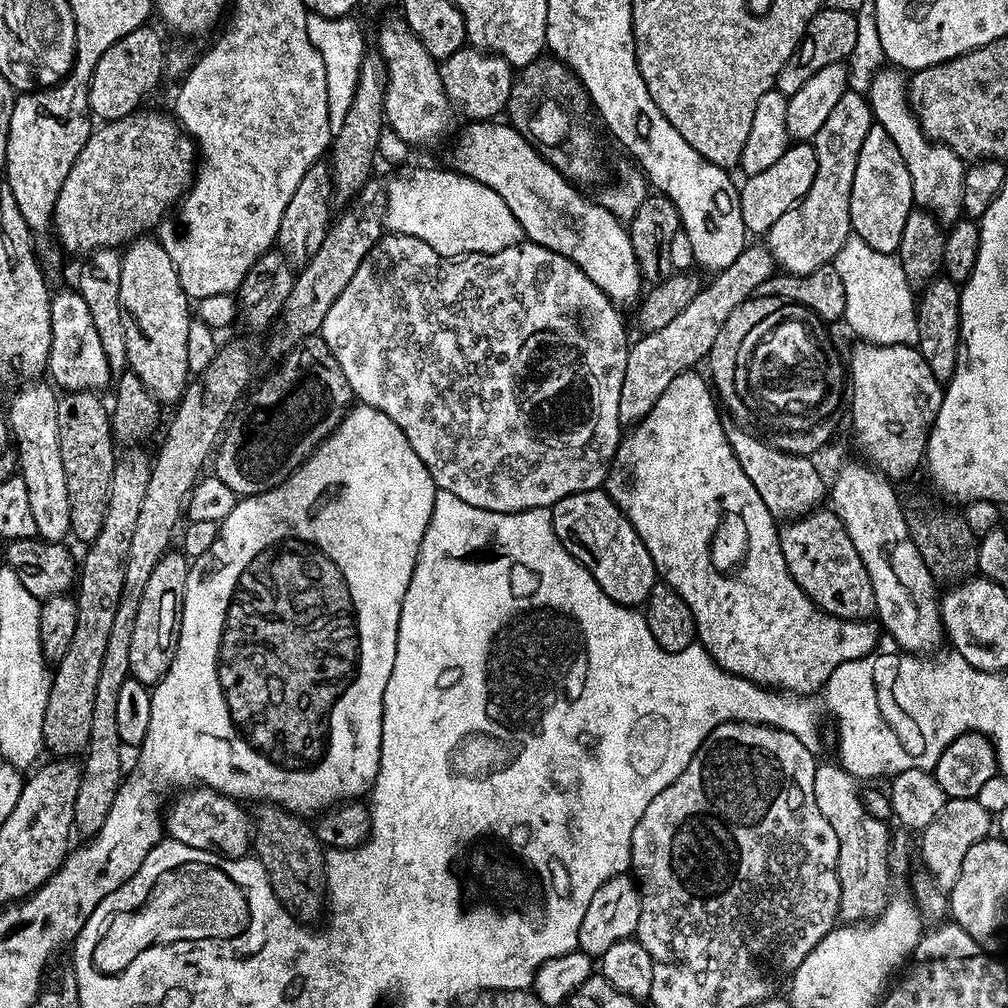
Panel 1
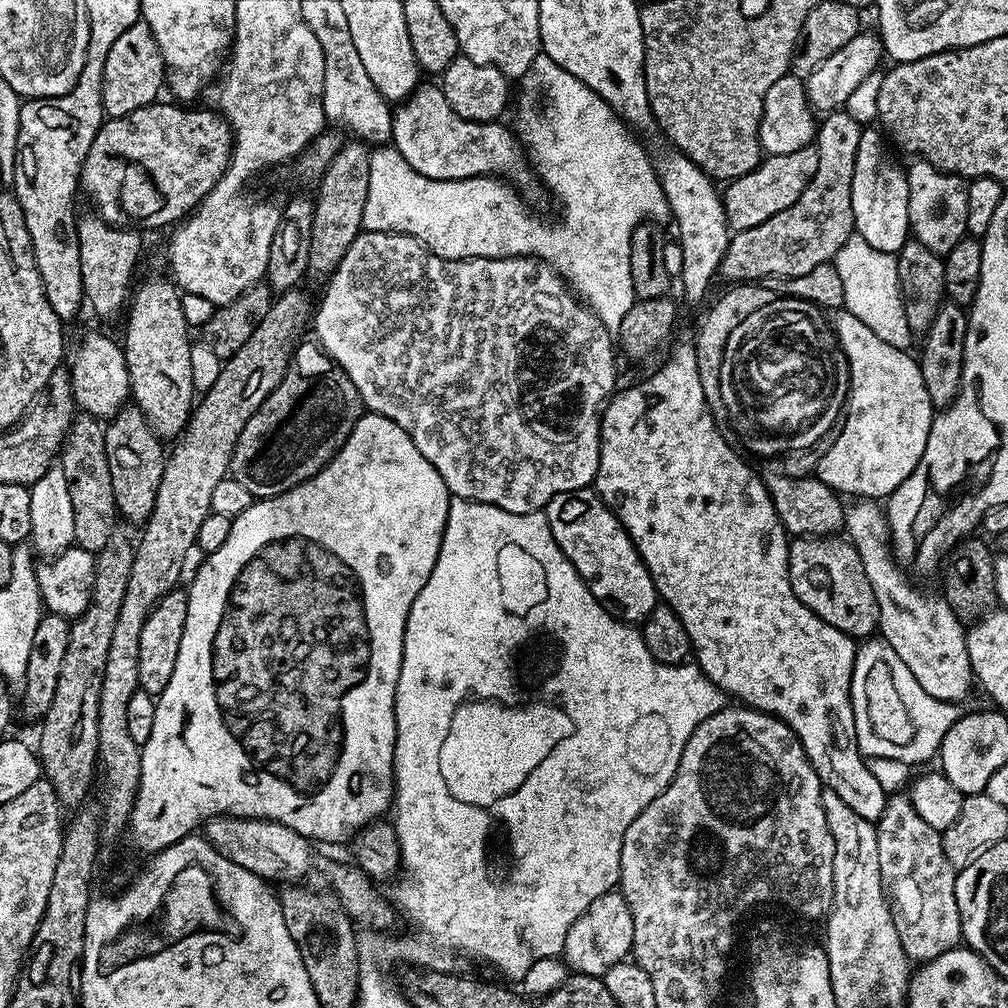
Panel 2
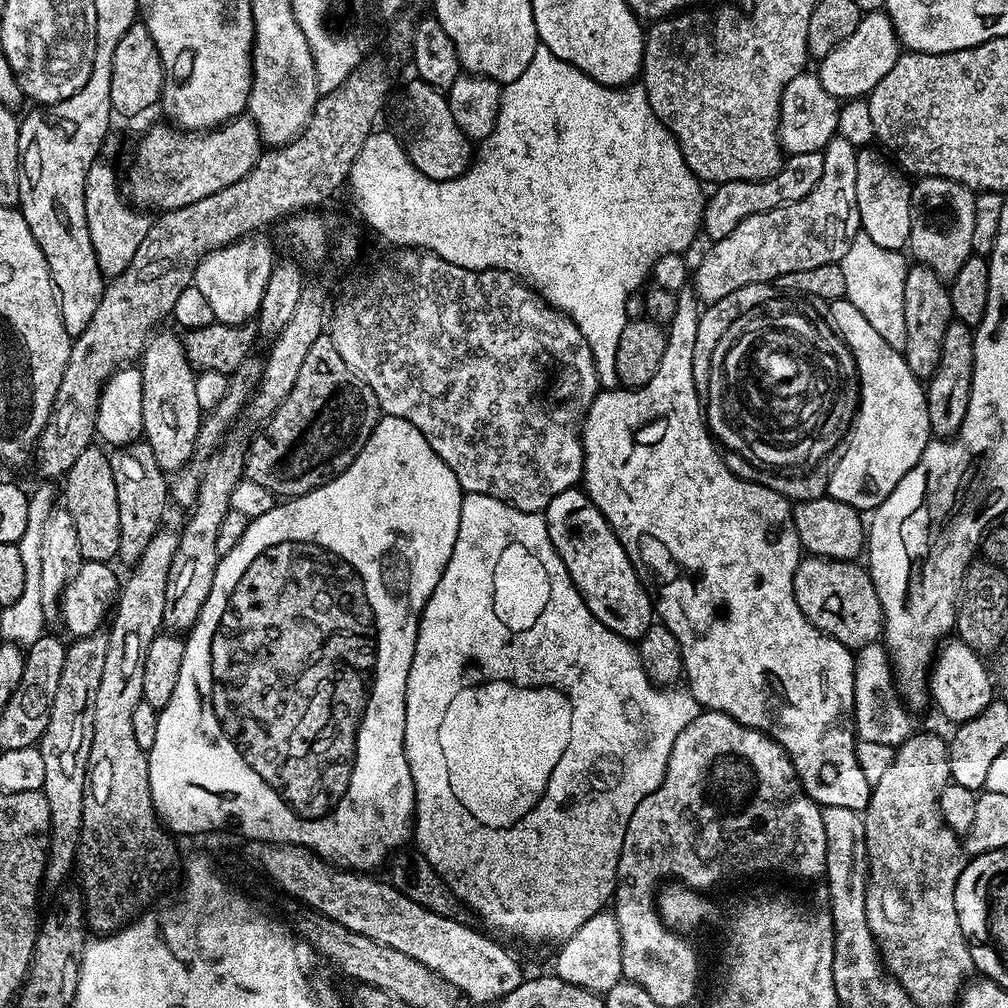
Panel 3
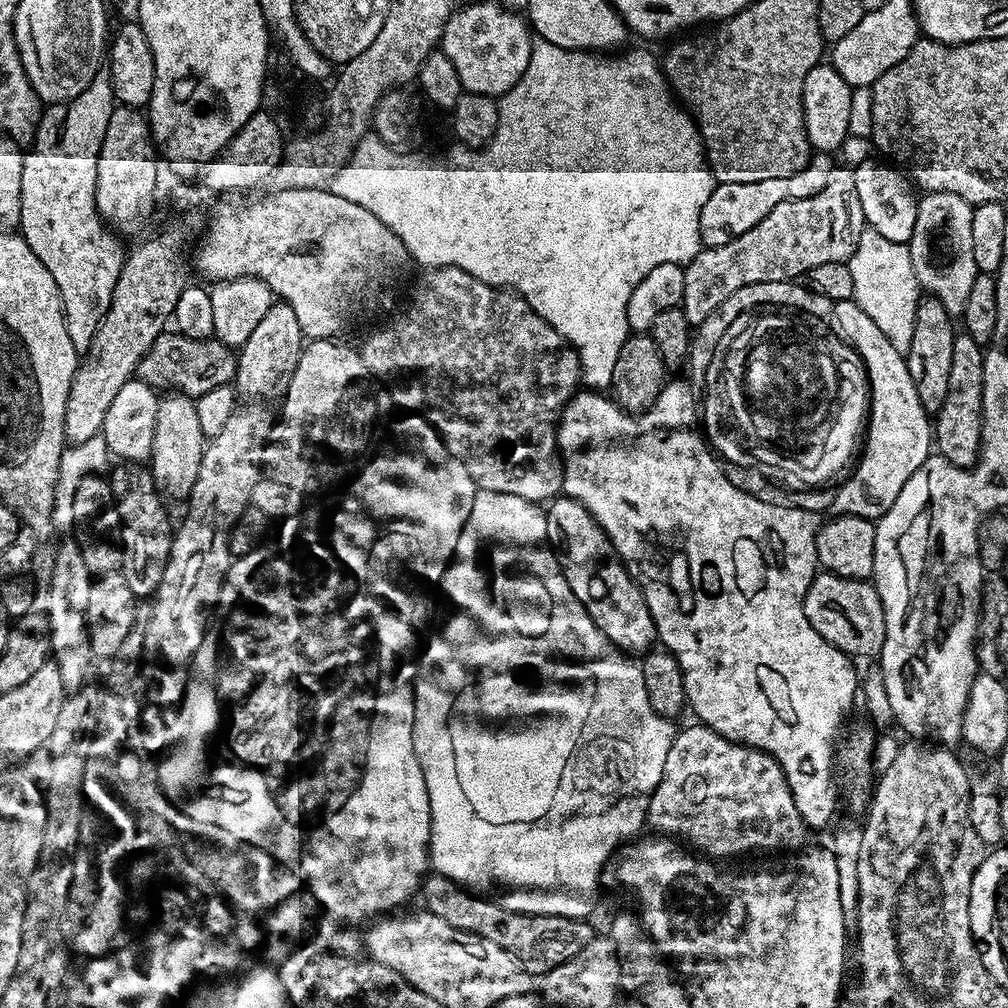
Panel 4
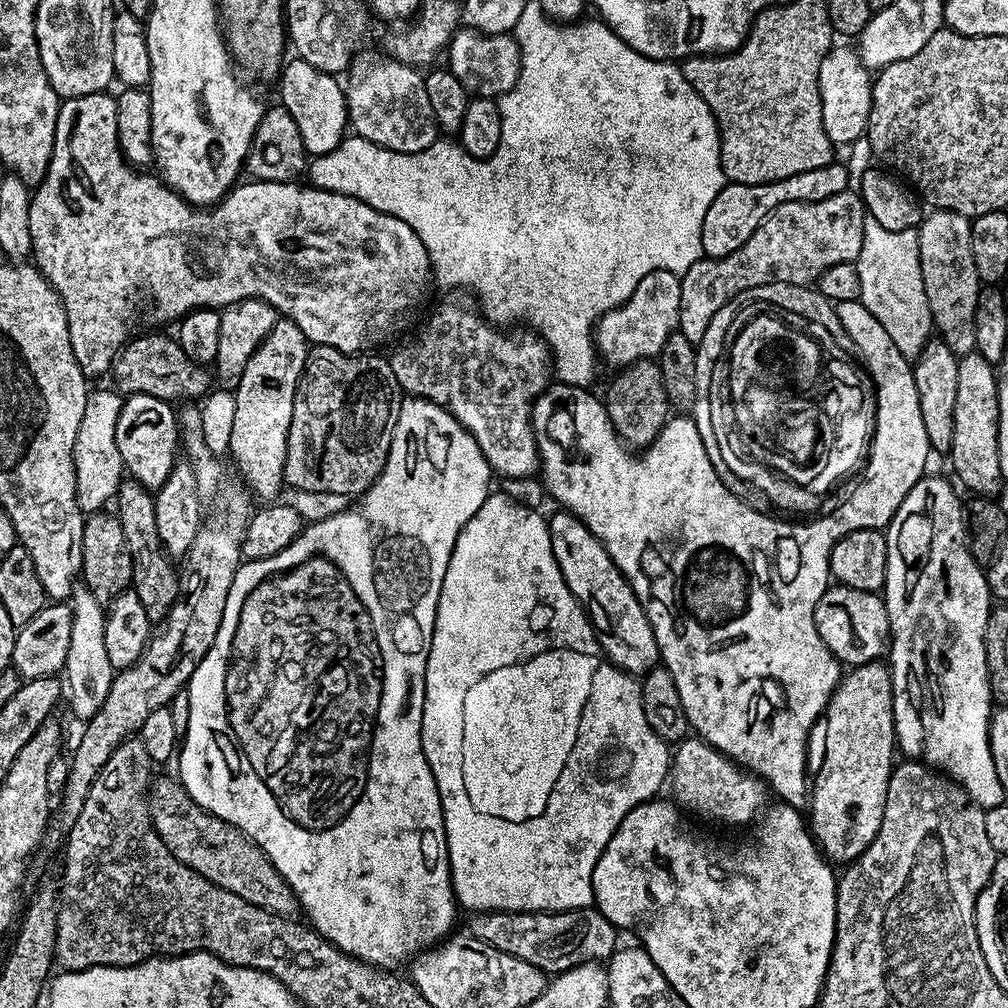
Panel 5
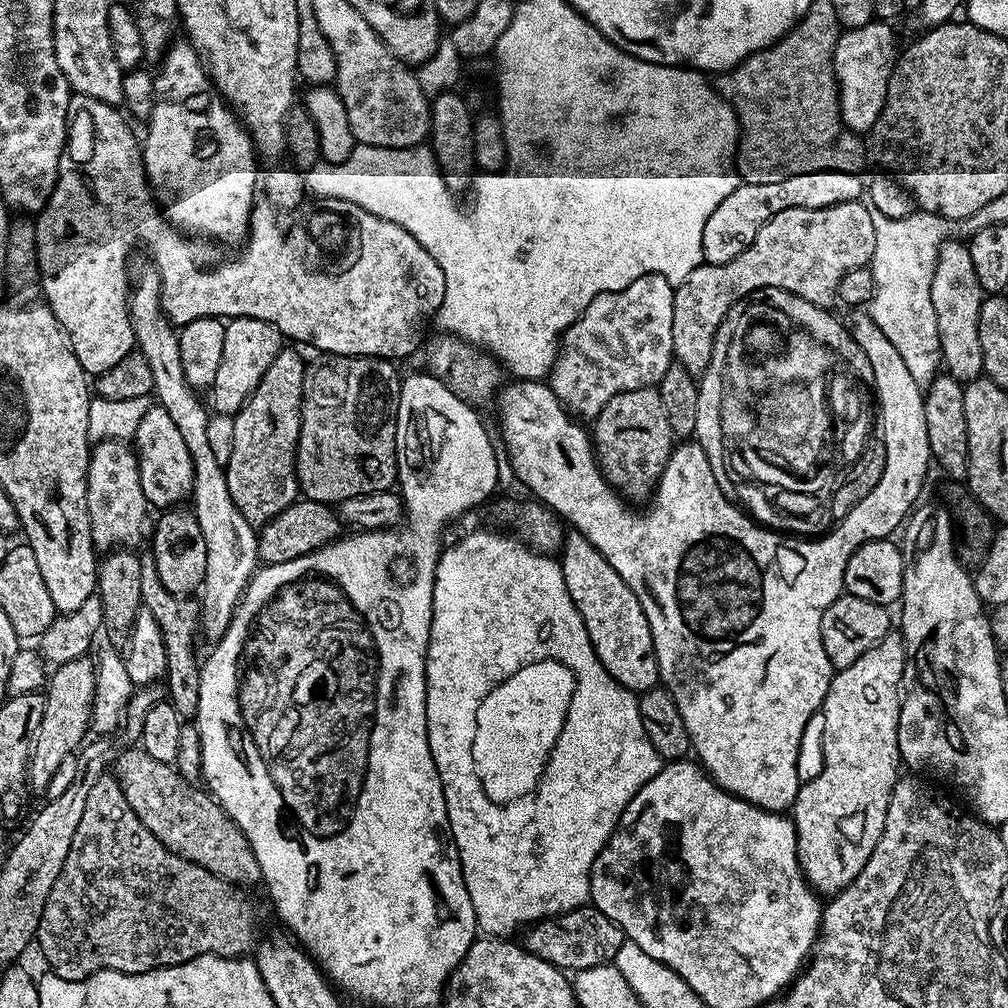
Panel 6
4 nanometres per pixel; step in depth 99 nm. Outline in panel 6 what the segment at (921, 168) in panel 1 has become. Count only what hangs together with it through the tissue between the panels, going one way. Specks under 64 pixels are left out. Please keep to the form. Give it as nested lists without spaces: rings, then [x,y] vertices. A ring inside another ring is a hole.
[[[953,238],[947,240],[940,248],[938,262],[934,266],[934,282],[930,282],[930,302],[934,302],[934,318],[938,322],[938,338],[940,339],[940,358],[947,375],[967,382],[977,380],[984,371],[982,366],[982,346],[978,339],[978,310],[982,310],[985,291],[980,287],[978,274],[974,274],[974,261],[970,258],[967,243]]]

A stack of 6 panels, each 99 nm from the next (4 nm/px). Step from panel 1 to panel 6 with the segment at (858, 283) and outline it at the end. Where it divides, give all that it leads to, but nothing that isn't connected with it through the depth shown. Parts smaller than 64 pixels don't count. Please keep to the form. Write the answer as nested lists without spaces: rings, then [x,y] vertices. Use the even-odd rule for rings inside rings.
[[[919,210],[906,218],[886,218],[886,214],[872,212],[872,221],[874,254],[870,267],[876,292],[868,301],[866,311],[874,318],[878,330],[894,342],[894,350],[902,354],[902,362],[906,362],[916,381],[922,386],[931,385],[942,361],[934,302],[930,302],[930,282],[934,282],[934,266],[941,246],[953,239],[953,232],[948,230],[955,228],[955,221]]]

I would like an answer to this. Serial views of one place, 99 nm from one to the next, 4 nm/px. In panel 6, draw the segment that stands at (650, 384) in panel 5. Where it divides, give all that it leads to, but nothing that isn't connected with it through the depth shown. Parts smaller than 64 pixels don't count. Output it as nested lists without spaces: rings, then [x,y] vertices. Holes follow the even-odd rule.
[[[639,388],[610,398],[610,402],[606,402],[606,406],[602,406],[596,415],[590,435],[600,473],[613,489],[625,501],[647,501],[655,492],[674,447],[672,427],[666,418],[666,406],[662,406],[659,391],[656,388]]]

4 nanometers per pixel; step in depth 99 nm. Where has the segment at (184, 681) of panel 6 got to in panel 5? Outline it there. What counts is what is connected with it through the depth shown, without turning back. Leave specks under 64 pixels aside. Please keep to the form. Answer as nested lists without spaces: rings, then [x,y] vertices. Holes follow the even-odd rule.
[[[126,478],[121,481],[119,490],[114,498],[117,504],[116,515],[130,546],[131,554],[131,591],[138,594],[142,606],[145,607],[146,616],[153,624],[163,623],[169,610],[180,595],[179,573],[172,566],[161,539],[158,538],[158,528],[155,525],[154,502],[155,497],[136,480]]]

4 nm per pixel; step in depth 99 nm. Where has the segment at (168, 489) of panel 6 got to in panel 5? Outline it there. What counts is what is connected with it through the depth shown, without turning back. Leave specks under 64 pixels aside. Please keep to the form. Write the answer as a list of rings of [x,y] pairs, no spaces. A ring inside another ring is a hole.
[[[134,394],[124,400],[122,410],[118,414],[116,427],[118,454],[122,454],[125,473],[146,489],[155,490],[163,486],[166,478],[170,478],[172,467],[178,463],[178,443],[181,441],[178,431],[178,412],[167,400],[159,400],[150,394]]]

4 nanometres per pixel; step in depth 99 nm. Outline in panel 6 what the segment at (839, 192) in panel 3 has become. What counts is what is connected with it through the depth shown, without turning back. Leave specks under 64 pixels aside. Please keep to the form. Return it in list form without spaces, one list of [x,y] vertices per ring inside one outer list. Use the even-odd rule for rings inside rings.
[[[860,200],[842,202],[825,208],[791,208],[774,214],[758,230],[754,242],[738,258],[725,264],[700,263],[674,288],[675,363],[693,374],[705,372],[714,354],[714,342],[720,323],[733,311],[739,300],[747,301],[751,292],[766,288],[785,288],[806,302],[826,309],[837,303],[836,291],[850,270],[871,265],[874,254],[874,222],[867,203]]]

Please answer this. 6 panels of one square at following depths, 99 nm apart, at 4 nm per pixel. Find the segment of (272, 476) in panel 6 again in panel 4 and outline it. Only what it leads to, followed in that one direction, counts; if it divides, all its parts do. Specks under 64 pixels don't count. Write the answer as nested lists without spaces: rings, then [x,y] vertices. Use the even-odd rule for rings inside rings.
[[[274,302],[262,317],[262,322],[250,333],[250,338],[240,345],[236,358],[234,387],[241,397],[260,402],[264,396],[272,396],[287,385],[288,377],[296,369],[300,351],[304,349],[306,337],[294,310],[286,302]]]

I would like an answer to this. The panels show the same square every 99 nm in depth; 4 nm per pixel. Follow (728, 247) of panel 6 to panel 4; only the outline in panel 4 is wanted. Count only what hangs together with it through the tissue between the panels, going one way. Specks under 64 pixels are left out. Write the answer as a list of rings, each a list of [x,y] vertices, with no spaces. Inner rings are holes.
[[[828,154],[813,155],[812,159],[808,161],[808,165],[802,170],[798,170],[798,174],[790,174],[786,178],[766,178],[762,182],[742,182],[741,184],[717,184],[710,194],[710,198],[706,198],[706,206],[702,206],[701,245],[705,248],[726,246],[726,242],[730,242],[734,238],[746,234],[746,230],[758,226],[758,222],[762,222],[762,218],[766,218],[766,214],[770,214],[770,210],[774,210],[774,206],[787,200],[801,200],[818,194],[818,190],[822,190],[822,186],[826,186],[826,182],[830,182],[833,172],[838,167],[837,161],[834,162],[832,159],[833,157]]]

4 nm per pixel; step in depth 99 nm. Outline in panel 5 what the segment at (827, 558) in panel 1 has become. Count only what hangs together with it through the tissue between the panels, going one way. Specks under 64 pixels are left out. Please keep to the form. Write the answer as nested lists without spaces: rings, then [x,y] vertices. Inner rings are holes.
[[[845,584],[830,586],[816,604],[814,622],[824,645],[844,666],[880,660],[890,644],[888,615],[880,592],[854,590]]]

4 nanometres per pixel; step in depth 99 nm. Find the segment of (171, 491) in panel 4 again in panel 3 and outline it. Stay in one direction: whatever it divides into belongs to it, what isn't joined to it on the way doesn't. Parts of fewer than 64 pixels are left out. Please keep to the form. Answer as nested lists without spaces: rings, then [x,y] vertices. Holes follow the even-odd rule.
[[[164,331],[153,332],[144,347],[144,355],[138,361],[142,374],[143,439],[154,452],[154,459],[161,470],[175,474],[195,457],[202,410],[198,406],[195,389],[197,373],[186,358],[183,339]]]

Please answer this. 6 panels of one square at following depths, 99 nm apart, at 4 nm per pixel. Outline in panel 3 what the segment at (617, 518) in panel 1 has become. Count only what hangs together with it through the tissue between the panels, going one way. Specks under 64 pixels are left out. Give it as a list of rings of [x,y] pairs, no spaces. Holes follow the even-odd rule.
[[[575,487],[562,490],[562,494],[548,503],[542,515],[550,542],[554,550],[558,550],[558,558],[562,558],[590,614],[594,614],[602,626],[614,630],[621,640],[639,642],[654,623],[654,601],[602,510],[594,506],[587,492]]]

